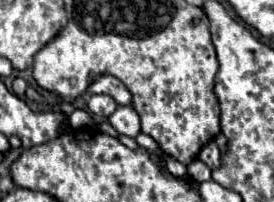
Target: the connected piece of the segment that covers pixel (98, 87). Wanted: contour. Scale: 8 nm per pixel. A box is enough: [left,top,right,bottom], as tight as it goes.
[87,76,133,108]

